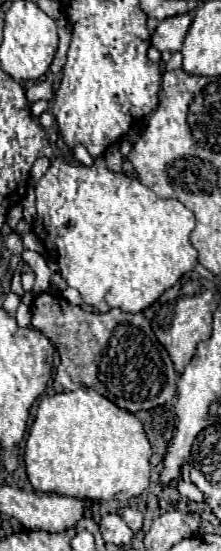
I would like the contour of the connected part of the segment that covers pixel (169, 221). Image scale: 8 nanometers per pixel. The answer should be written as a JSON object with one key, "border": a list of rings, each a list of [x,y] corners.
{"border":[[[56,156],[36,184],[36,210],[34,232],[38,236],[44,232],[44,240],[54,246],[62,278],[100,314],[112,308],[130,314],[142,312],[174,286],[182,274],[190,272],[198,258],[198,252],[190,244],[194,214],[178,200],[162,200],[154,196],[154,192],[134,176],[108,170],[104,156],[94,158],[92,166],[72,166],[64,156]]]}

